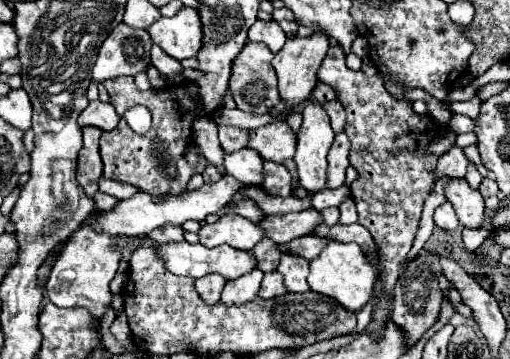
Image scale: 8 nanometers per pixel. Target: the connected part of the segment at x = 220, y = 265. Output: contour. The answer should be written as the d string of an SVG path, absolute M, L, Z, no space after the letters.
M139 236L139 246L137 248L153 248L157 252L157 258L163 260L165 268L169 268L169 272L177 274L177 276L189 276L189 278L201 278L207 276L211 272L221 274L227 280L239 278L247 272L251 272L257 266L257 260L253 258L251 252L243 252L243 250L233 250L231 246L217 246L217 248L205 248L203 244L189 244L187 240L181 242L167 242L167 244L157 244L155 240L151 240L149 236Z

